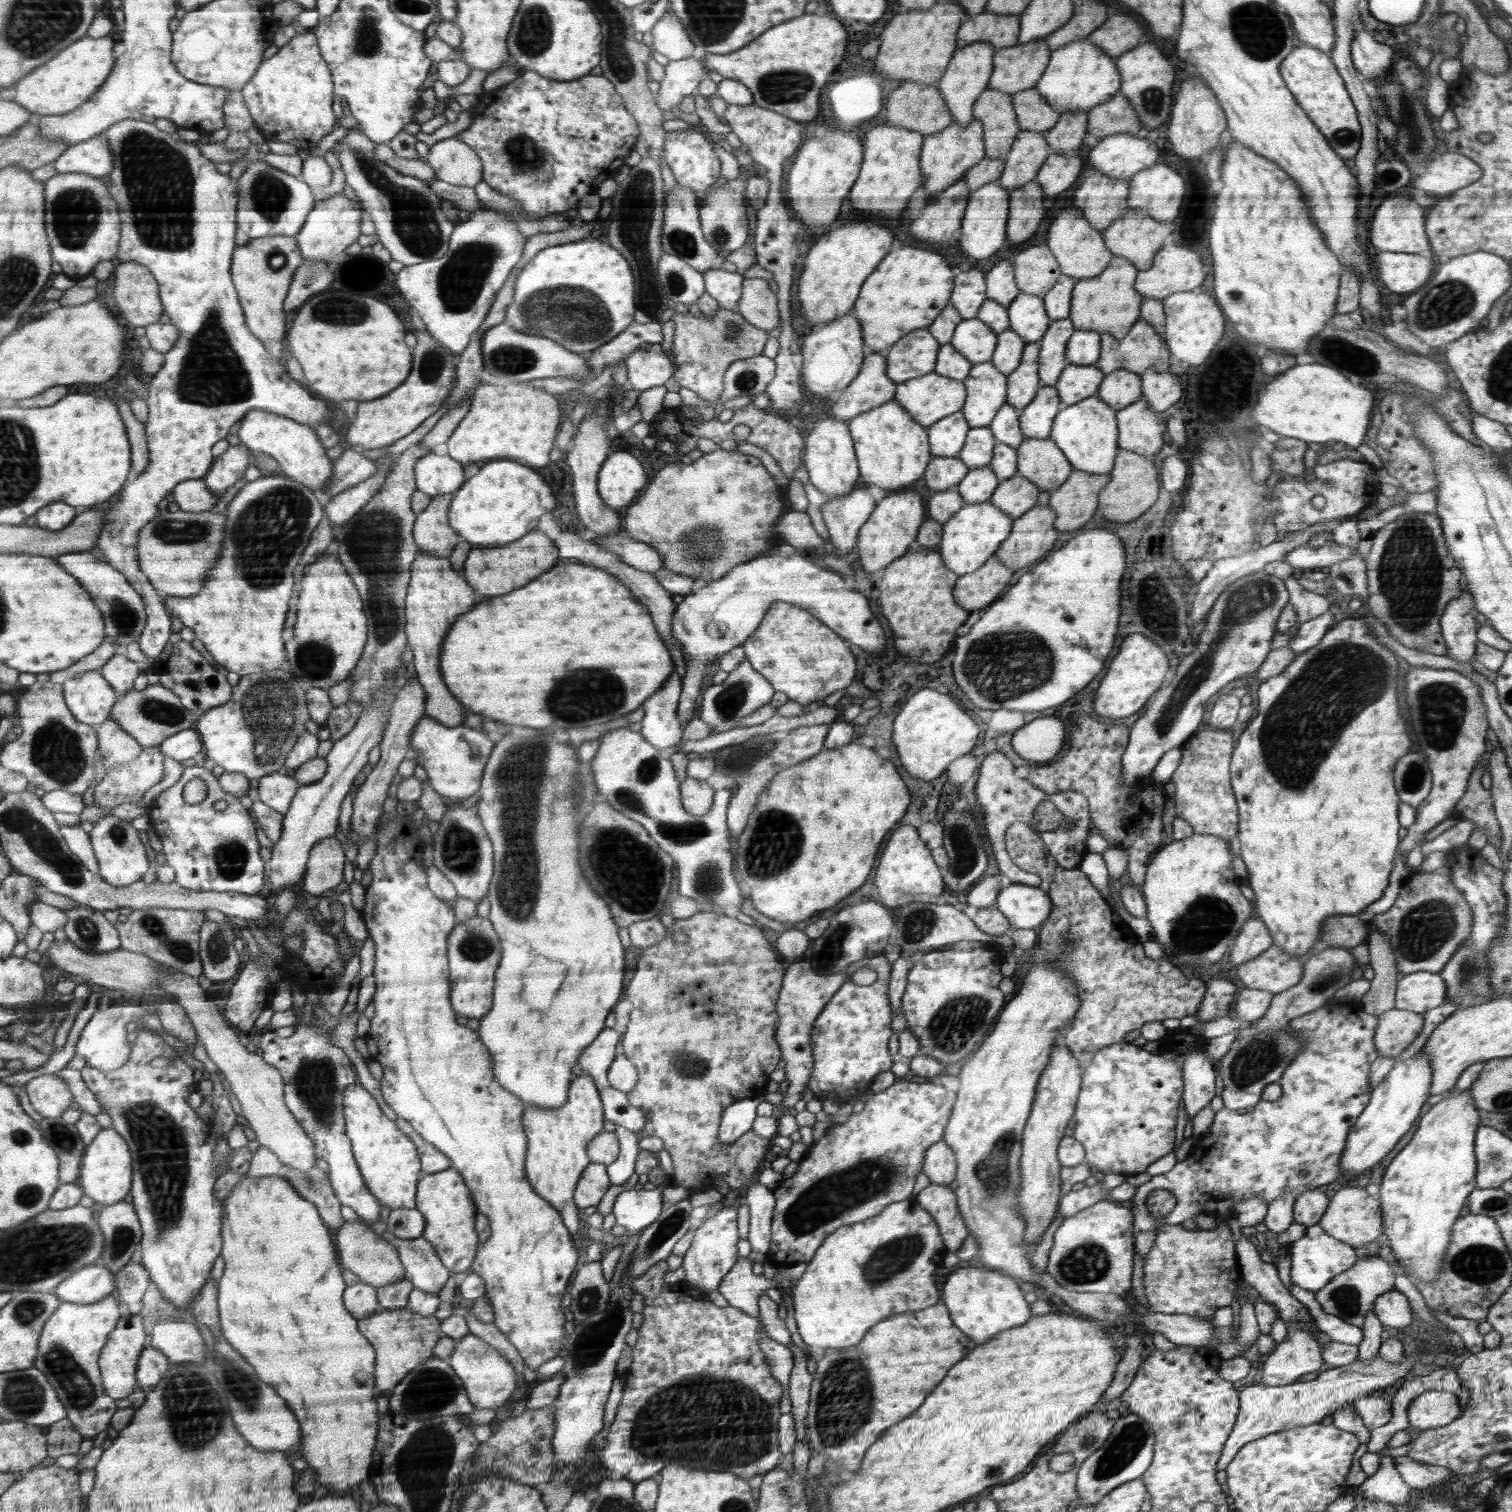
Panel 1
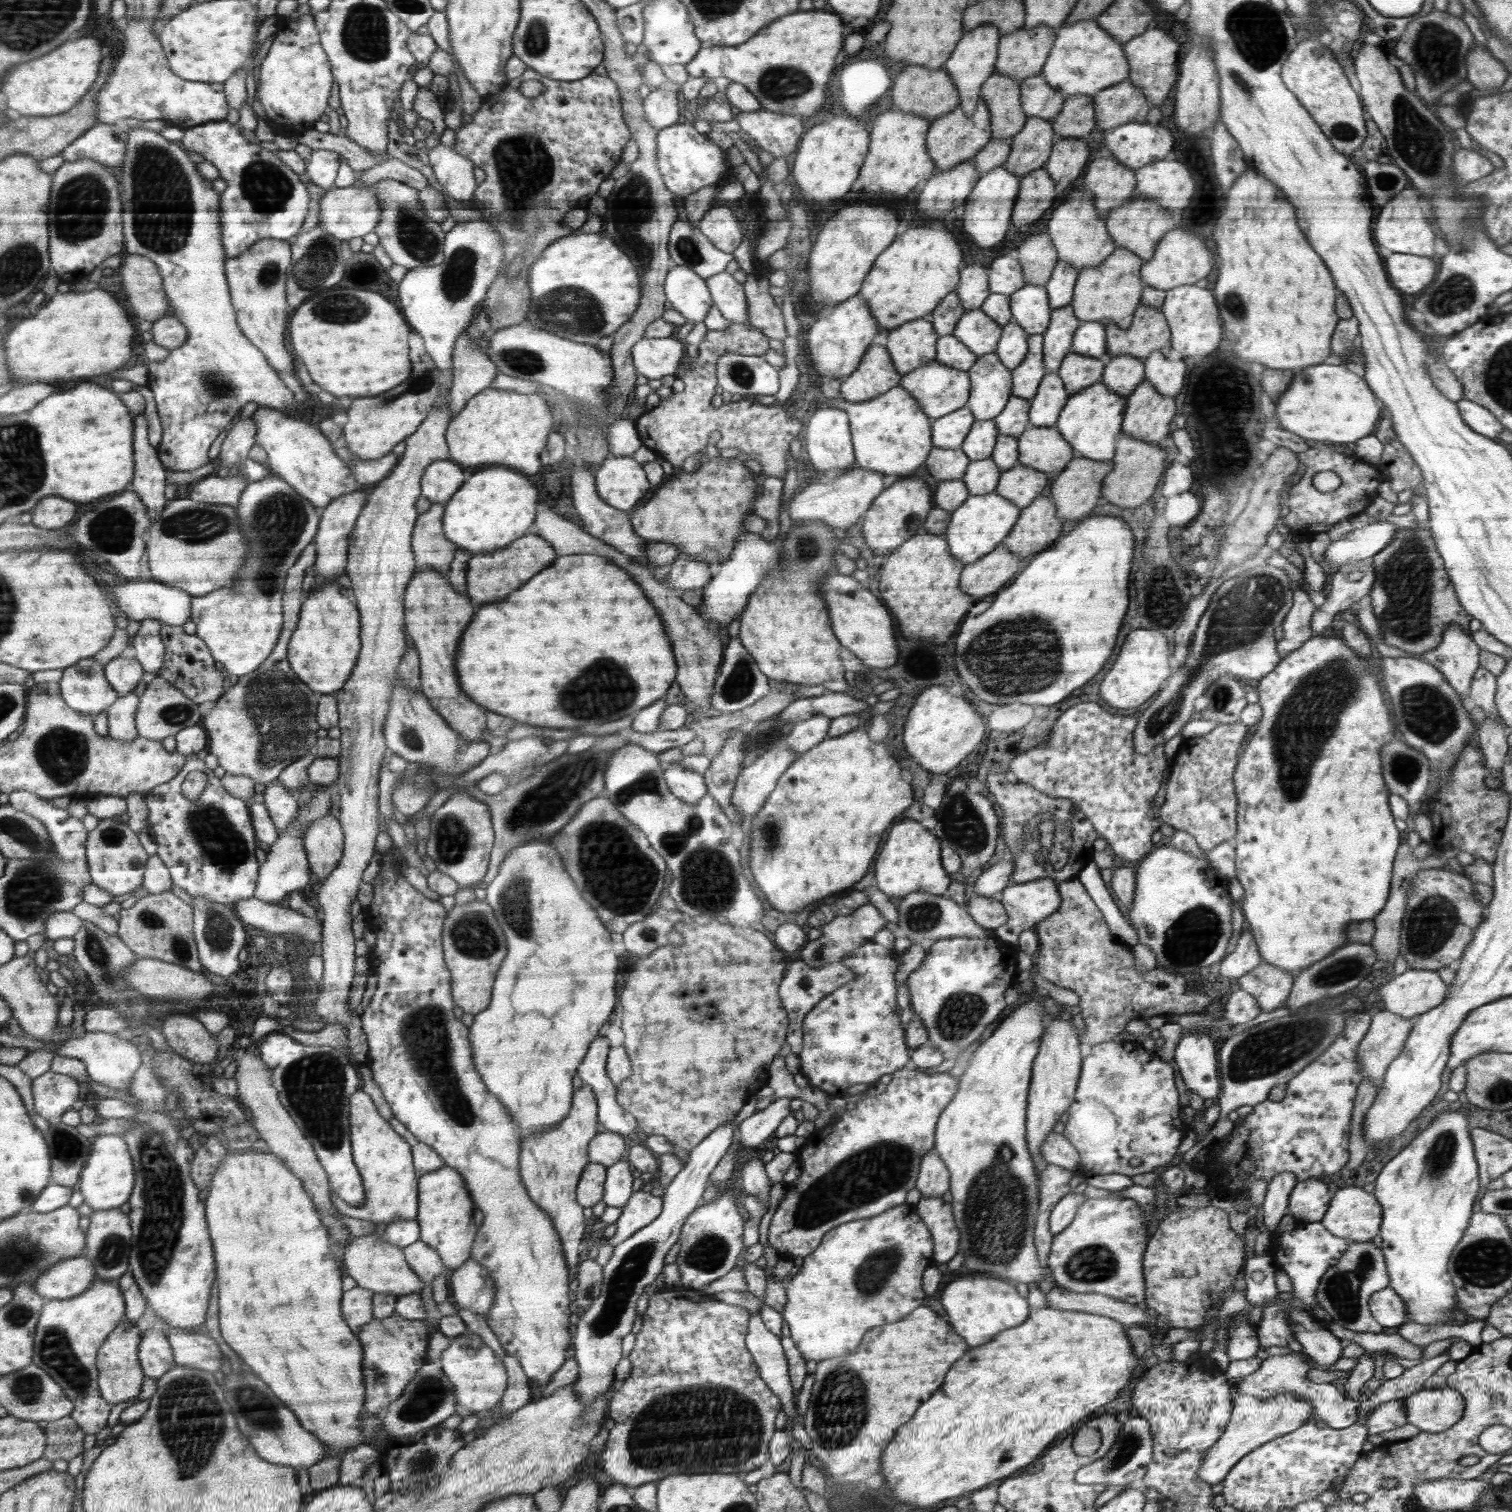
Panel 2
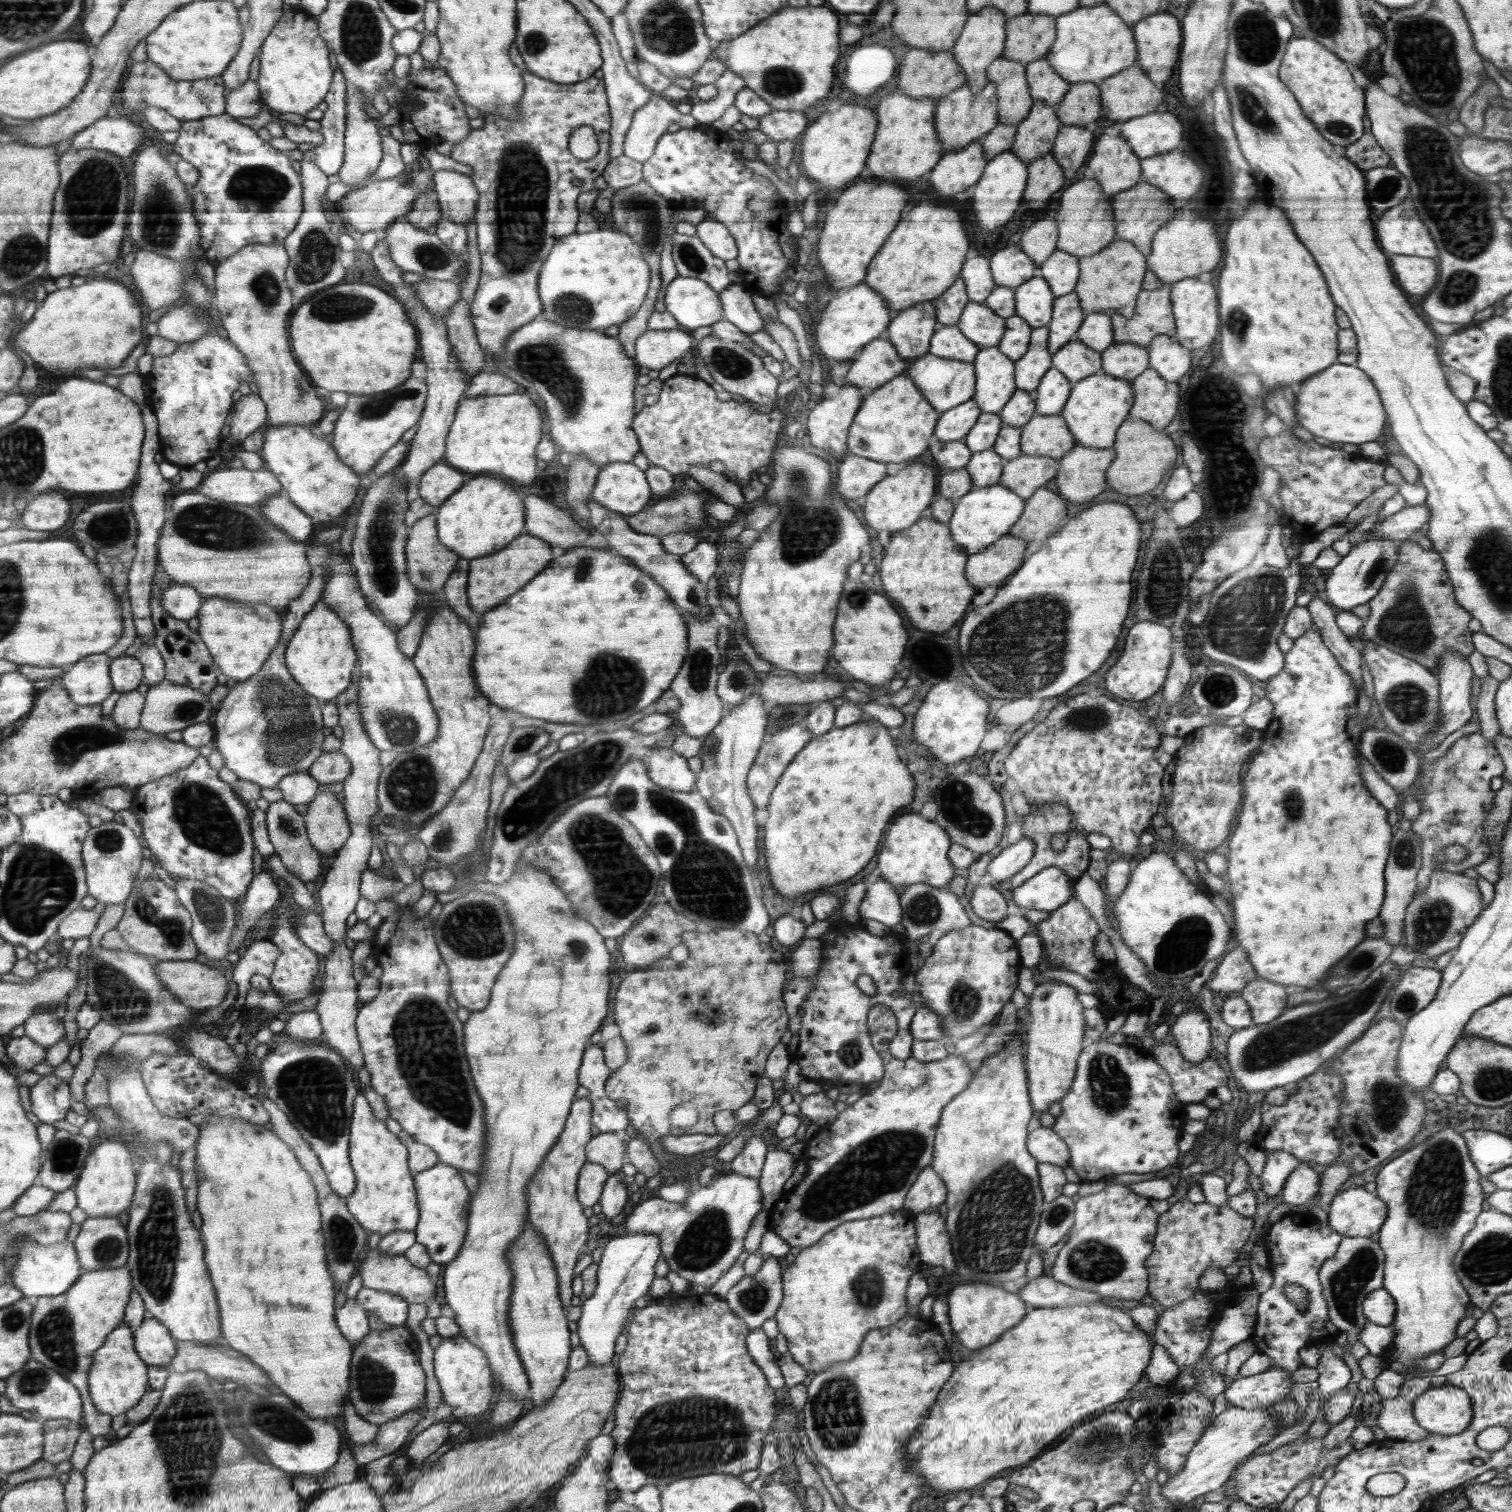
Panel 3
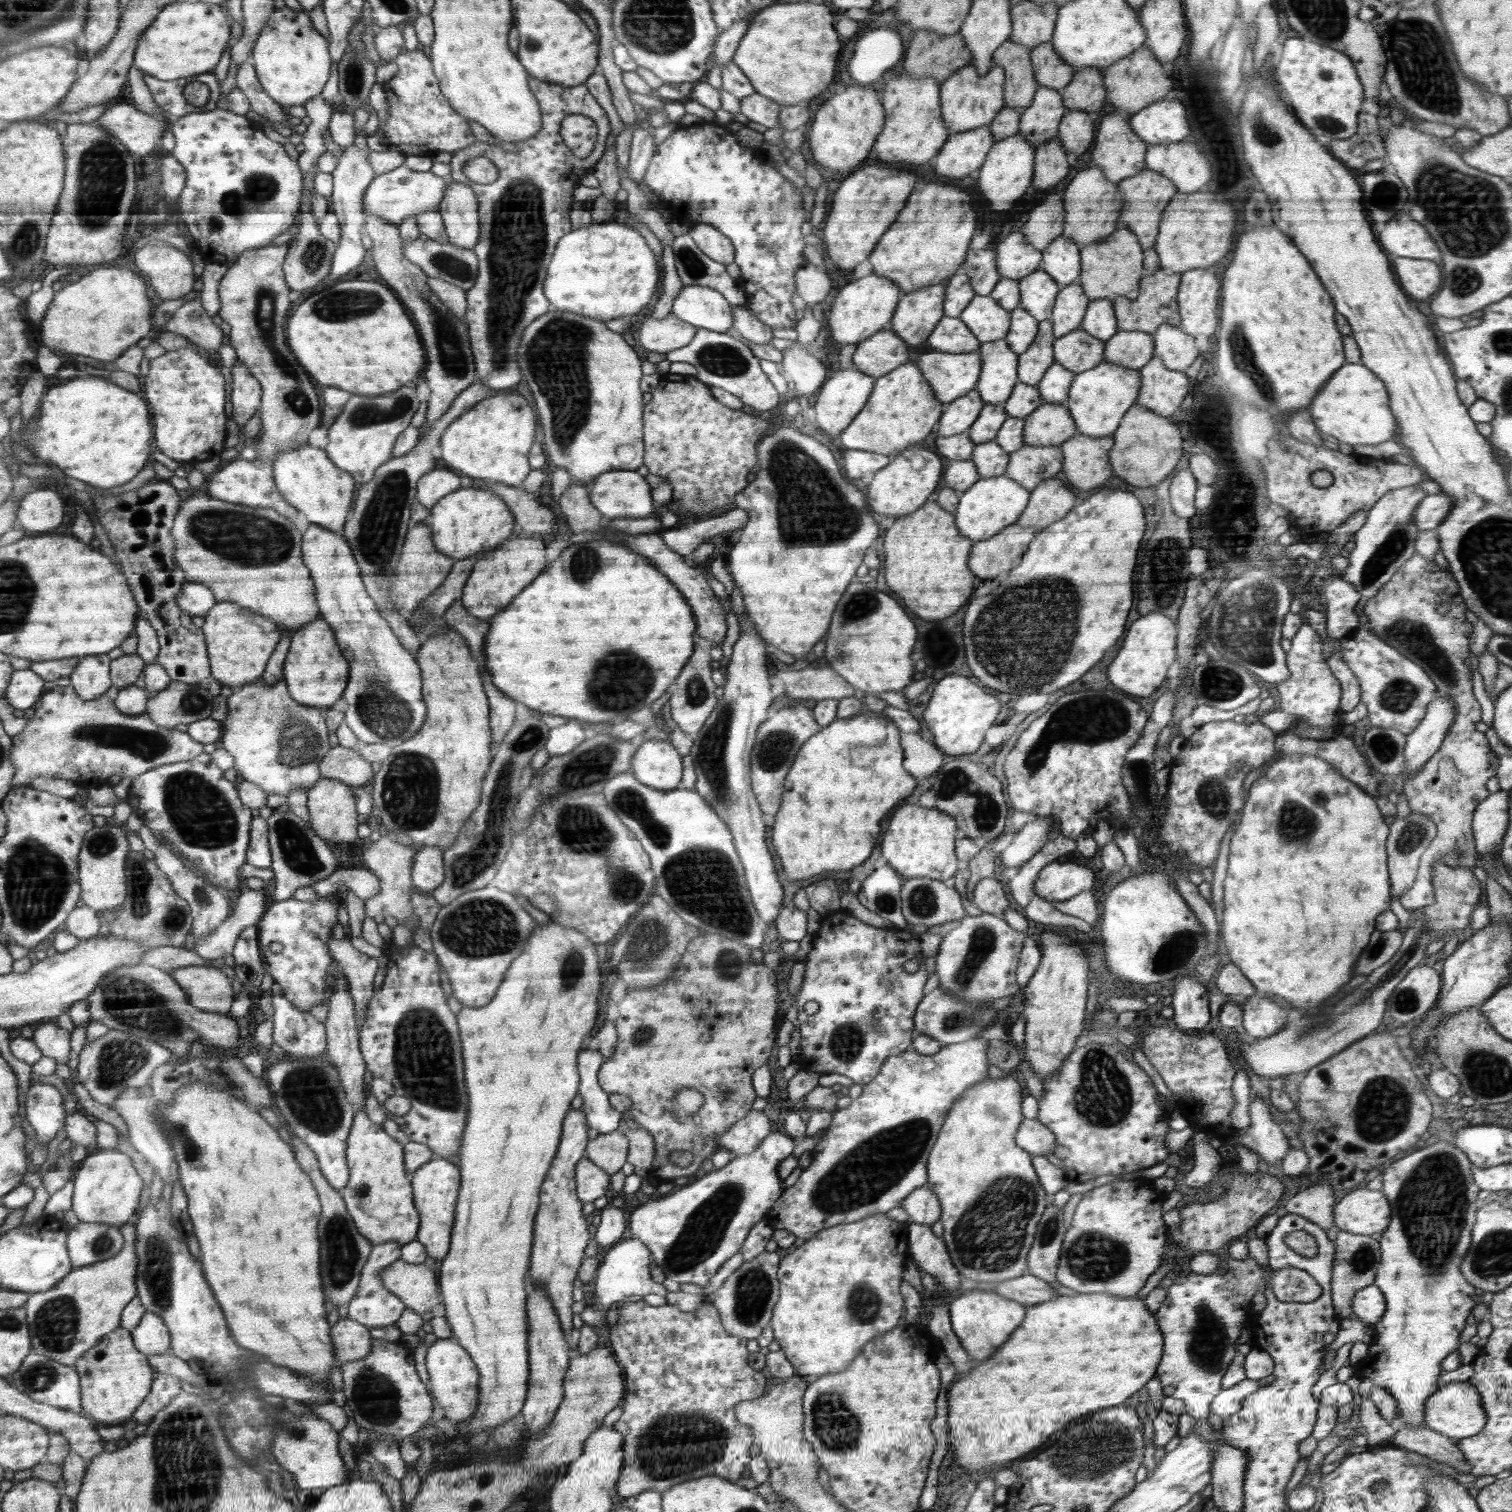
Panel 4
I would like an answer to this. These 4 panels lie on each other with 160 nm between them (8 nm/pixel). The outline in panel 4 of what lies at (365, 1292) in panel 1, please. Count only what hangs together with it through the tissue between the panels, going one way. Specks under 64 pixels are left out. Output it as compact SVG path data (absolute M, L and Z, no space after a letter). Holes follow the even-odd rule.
M340 1318L333 1326L333 1345L338 1366L370 1355L373 1335L361 1322Z

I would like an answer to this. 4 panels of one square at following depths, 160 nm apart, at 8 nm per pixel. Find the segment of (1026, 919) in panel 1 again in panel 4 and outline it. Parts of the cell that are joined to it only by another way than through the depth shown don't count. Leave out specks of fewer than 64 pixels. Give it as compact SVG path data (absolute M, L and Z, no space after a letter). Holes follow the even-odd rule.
M1066 859L1054 861L1038 873L1033 884L1033 895L1050 903L1069 900L1079 892L1094 888L1096 868Z

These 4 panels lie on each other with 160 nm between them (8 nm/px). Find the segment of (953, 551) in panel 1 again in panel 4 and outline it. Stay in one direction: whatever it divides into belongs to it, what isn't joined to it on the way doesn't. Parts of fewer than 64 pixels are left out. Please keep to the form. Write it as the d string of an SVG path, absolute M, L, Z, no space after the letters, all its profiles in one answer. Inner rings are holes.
M1000 475L981 478L959 497L956 509L956 525L974 543L988 540L1017 522L1032 498L1032 492L1018 484L1013 477Z

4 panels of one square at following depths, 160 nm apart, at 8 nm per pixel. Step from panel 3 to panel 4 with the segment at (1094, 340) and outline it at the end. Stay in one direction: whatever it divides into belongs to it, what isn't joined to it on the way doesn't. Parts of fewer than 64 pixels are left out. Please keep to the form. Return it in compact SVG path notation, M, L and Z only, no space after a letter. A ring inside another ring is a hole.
M1102 298L1092 302L1085 313L1084 322L1081 324L1082 329L1104 342L1119 331L1117 326L1111 298Z

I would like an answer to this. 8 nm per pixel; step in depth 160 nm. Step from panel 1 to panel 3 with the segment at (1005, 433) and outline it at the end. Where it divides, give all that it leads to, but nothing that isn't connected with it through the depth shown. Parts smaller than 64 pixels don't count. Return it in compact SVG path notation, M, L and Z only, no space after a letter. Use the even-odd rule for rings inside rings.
M1017 389L1012 398L999 411L1003 427L1024 427L1035 414L1035 397L1033 392Z

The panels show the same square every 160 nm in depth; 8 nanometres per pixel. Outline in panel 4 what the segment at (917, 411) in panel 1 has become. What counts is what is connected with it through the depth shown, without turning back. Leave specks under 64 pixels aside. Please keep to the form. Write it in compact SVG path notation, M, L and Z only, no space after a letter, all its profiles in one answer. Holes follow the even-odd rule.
M980 350L958 354L933 351L920 355L916 363L937 399L948 405L977 388L983 358Z

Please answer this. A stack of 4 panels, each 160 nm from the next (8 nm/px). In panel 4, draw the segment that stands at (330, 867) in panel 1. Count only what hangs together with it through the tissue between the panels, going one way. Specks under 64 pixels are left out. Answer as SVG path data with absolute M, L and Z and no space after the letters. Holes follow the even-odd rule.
M321 779L313 788L307 790L307 808L309 811L308 826L322 841L330 841L332 845L341 842L354 842L356 838L356 826L358 815L354 792L345 782L335 779Z

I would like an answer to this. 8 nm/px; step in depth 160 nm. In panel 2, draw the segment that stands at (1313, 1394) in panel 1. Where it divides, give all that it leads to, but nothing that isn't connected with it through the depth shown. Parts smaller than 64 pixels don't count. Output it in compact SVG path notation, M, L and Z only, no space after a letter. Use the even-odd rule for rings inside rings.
M1280 1393L1265 1399L1237 1394L1231 1399L1230 1420L1222 1436L1207 1450L1202 1466L1198 1469L1199 1479L1210 1486L1222 1482L1243 1456L1270 1440L1294 1432L1294 1429L1313 1418L1311 1402L1294 1393Z

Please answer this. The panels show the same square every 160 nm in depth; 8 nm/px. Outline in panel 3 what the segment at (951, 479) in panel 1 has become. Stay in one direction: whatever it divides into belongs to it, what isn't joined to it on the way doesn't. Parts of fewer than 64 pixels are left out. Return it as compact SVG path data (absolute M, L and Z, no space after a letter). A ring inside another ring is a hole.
M936 439L928 450L930 450L936 466L942 470L965 468L972 456L972 452L965 445L964 440L944 442Z

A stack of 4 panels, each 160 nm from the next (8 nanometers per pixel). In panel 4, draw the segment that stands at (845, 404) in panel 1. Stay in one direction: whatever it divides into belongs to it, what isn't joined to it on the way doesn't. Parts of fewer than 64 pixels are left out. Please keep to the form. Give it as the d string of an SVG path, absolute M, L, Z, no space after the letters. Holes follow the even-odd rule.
M881 329L857 346L854 368L880 378L908 362L908 345L893 330Z

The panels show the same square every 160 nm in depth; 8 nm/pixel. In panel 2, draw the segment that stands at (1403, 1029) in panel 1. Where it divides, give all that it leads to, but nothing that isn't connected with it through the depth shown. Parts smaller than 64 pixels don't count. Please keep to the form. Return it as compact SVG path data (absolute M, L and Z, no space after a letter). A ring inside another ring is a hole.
M1386 1009L1371 1018L1369 1029L1356 1053L1363 1078L1374 1081L1378 1087L1383 1085L1383 1076L1388 1065L1402 1052L1418 1019L1404 1018Z

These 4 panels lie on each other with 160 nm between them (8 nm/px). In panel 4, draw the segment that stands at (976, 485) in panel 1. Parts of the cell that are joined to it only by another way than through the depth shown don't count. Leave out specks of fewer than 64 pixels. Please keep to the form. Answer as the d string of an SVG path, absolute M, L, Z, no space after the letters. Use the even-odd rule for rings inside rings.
M990 440L982 444L974 445L971 461L976 465L980 478L1000 476L1005 474L1009 466L1009 453L996 440Z

